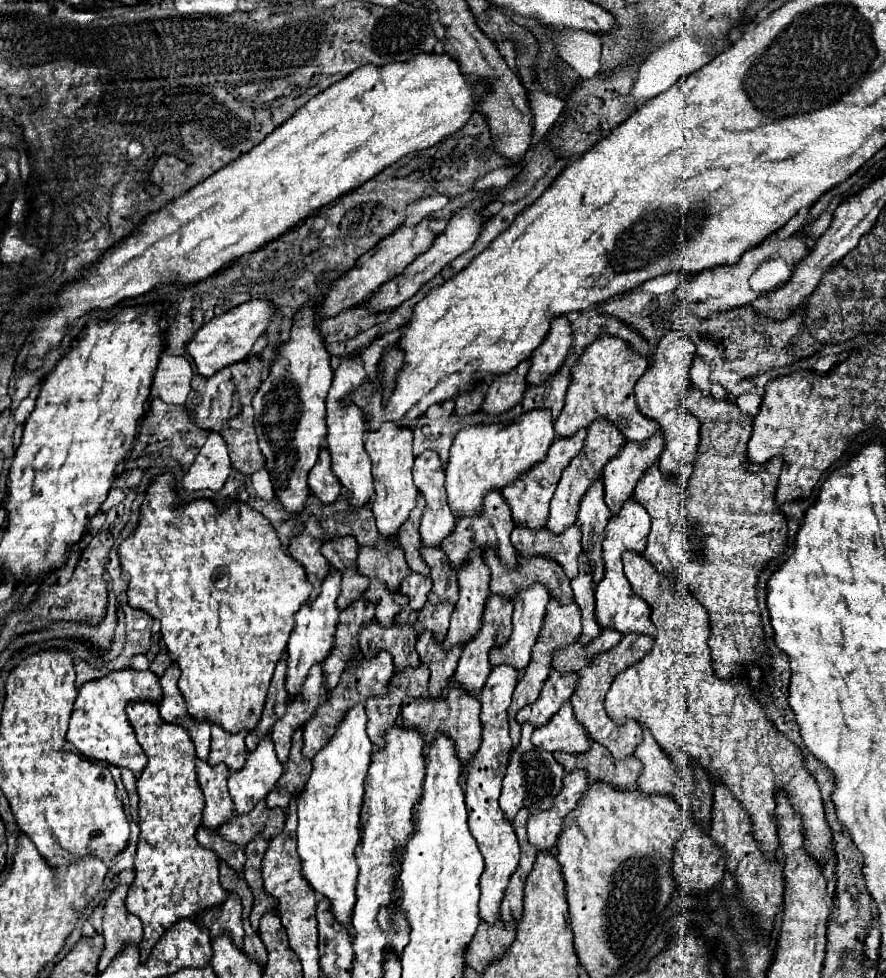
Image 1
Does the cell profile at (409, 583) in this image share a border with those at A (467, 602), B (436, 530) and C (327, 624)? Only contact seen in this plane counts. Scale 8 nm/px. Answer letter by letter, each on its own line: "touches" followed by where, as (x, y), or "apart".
A: apart
B: apart
C: apart

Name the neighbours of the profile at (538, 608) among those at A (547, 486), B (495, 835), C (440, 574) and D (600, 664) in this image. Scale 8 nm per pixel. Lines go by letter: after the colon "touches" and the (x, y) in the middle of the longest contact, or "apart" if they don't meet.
A: apart
B: touches (509, 666)
C: apart
D: apart

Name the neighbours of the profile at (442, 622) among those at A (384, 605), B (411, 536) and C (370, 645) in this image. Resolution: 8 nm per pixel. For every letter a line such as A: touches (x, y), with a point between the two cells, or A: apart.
A: touches (400, 612)
B: apart
C: touches (409, 624)

